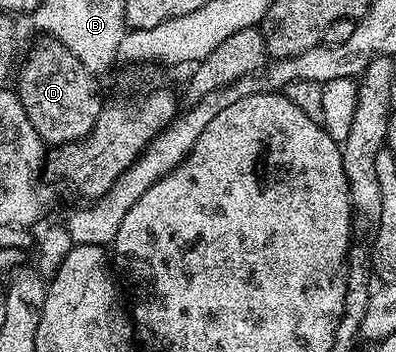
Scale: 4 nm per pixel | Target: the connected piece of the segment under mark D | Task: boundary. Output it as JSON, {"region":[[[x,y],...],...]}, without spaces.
{"region":[[[46,38],[43,41],[39,48],[27,54],[23,64],[21,61],[16,72],[16,95],[28,114],[28,122],[36,126],[36,134],[40,134],[43,144],[69,146],[85,140],[94,131],[104,100],[98,97],[95,73],[87,70],[76,54],[57,40]]]}

